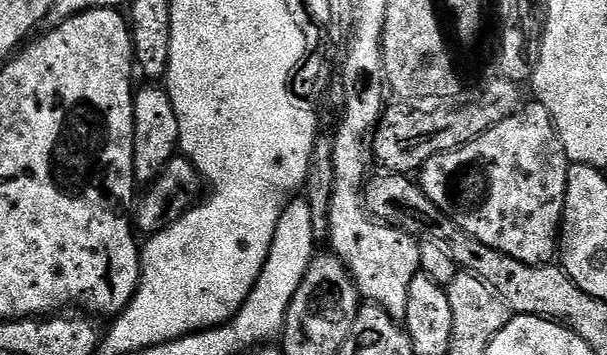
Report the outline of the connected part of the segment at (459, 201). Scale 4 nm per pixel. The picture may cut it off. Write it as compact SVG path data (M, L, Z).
M530 101L507 117L507 121L499 121L499 125L487 129L487 133L475 137L470 143L431 157L419 170L419 182L423 193L439 205L441 212L451 217L459 229L471 233L475 241L483 241L483 245L491 245L491 249L499 249L499 253L507 253L507 257L515 257L515 261L545 265L559 251L561 215L565 211L570 166L551 113L542 103Z

